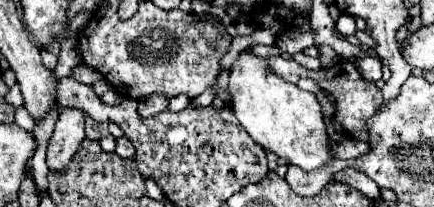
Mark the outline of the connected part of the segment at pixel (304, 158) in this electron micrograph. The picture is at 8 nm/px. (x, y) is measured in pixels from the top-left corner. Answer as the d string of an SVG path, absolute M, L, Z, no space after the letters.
M243 51L237 63L231 67L229 91L233 95L231 109L245 131L253 137L255 143L275 153L279 159L285 159L287 165L297 165L303 171L313 171L331 163L331 159L335 157L317 97L269 73L265 59L253 57L249 51Z

